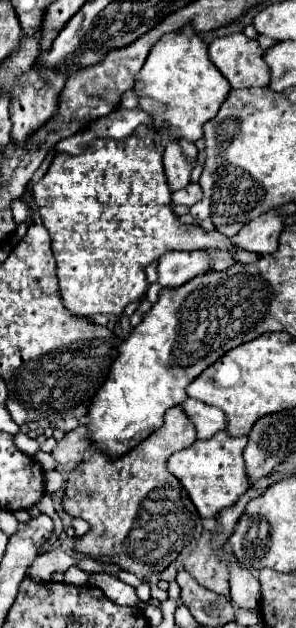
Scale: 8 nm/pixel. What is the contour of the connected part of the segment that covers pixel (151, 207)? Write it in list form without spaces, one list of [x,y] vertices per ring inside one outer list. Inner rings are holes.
[[[149,126],[137,130],[121,140],[95,140],[83,154],[57,154],[47,174],[33,186],[35,204],[39,206],[43,226],[51,234],[51,248],[57,262],[59,292],[77,316],[93,314],[121,314],[129,302],[143,298],[149,282],[145,266],[159,260],[169,250],[227,250],[237,262],[255,262],[259,254],[241,250],[231,244],[231,238],[213,230],[205,232],[197,224],[181,224],[171,208],[171,190],[163,172],[163,148],[167,138]]]

